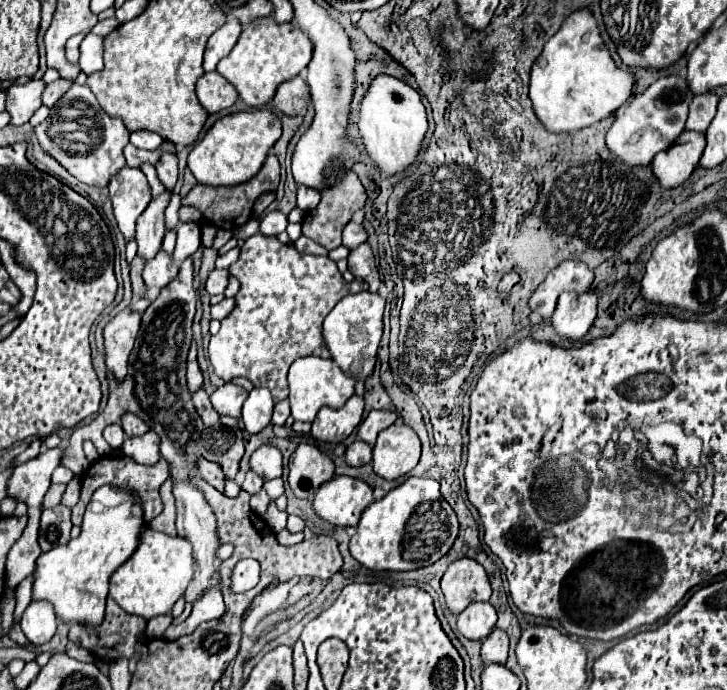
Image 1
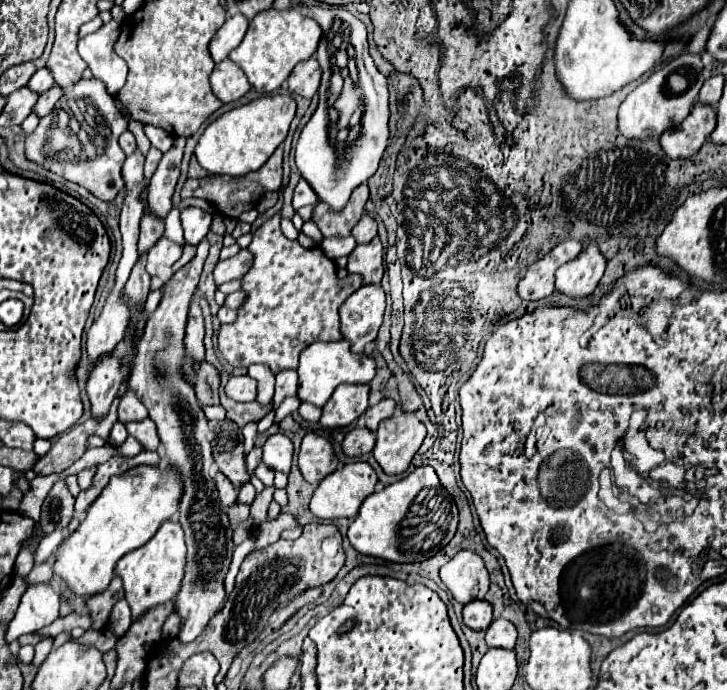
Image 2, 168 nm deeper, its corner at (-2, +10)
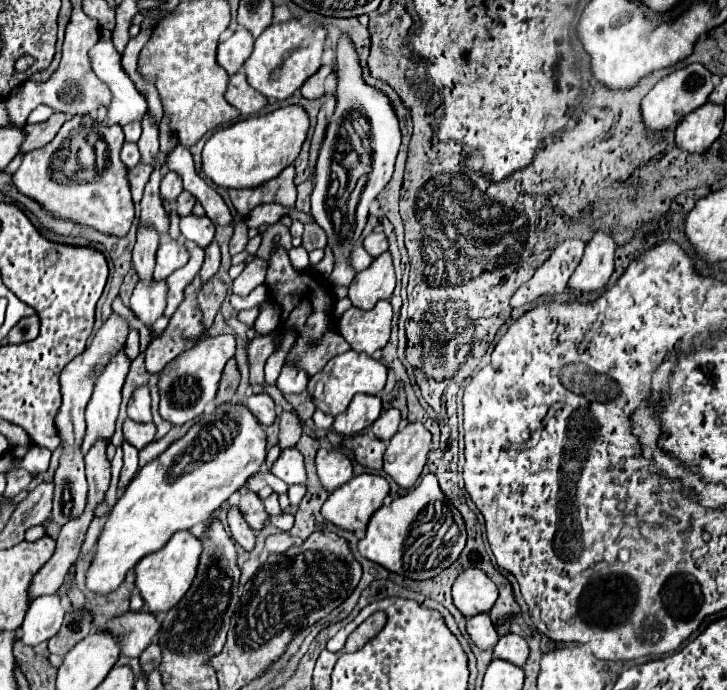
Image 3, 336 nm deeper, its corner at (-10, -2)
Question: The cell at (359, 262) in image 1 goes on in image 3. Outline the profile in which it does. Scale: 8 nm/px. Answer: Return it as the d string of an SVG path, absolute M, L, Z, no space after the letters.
M385 252L373 264L359 272L349 286L349 300L355 308L371 310L379 300L389 300L395 290L395 270L391 254Z

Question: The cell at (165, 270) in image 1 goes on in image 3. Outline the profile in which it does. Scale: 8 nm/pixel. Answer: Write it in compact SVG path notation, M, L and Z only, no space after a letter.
M163 238L157 250L157 264L155 264L155 280L165 280L171 272L185 266L189 260L189 252L183 240Z

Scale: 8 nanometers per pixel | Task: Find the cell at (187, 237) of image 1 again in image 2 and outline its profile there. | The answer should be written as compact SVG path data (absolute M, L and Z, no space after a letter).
M183 208L181 210L181 224L185 230L185 242L197 246L209 232L211 214L203 212L201 208Z

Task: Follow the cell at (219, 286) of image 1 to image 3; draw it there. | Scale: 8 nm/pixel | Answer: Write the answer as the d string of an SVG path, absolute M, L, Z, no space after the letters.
M253 258L245 270L235 278L233 282L233 294L239 294L239 296L247 296L253 288L257 288L259 284L265 282L265 272L267 272L267 260L261 260L261 258Z

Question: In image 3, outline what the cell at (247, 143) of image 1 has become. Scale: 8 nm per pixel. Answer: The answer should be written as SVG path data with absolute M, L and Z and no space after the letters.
M285 106L265 116L251 116L211 134L203 148L203 172L223 188L255 188L291 166L307 138L309 120L301 106Z

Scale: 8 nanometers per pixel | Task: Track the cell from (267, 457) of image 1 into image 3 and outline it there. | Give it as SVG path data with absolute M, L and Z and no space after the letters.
M287 448L281 452L281 456L275 460L273 470L277 478L281 478L285 484L303 484L305 482L305 466L303 466L303 454L297 448Z

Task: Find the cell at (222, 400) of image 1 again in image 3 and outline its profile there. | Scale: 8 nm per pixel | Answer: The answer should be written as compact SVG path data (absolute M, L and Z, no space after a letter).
M255 394L247 398L247 408L253 412L253 416L263 424L269 426L275 422L277 412L275 412L275 402L267 394Z

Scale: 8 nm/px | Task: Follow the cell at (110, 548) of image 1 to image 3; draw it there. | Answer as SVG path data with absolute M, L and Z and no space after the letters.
M209 404L201 420L135 474L113 506L97 540L97 554L87 572L87 588L97 594L113 592L143 556L161 550L175 532L207 520L249 476L261 470L265 454L263 426L245 404Z

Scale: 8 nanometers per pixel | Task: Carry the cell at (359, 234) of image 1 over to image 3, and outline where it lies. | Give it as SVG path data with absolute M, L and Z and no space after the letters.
M371 232L371 234L363 240L363 248L365 248L373 258L377 258L377 256L381 256L383 252L389 250L389 244L387 244L387 238L385 238L383 232Z

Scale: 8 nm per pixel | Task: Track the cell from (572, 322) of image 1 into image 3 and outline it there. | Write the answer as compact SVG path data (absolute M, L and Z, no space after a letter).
M595 232L595 236L587 242L585 254L575 268L569 286L579 292L595 292L601 290L613 274L613 254L615 242L605 232Z

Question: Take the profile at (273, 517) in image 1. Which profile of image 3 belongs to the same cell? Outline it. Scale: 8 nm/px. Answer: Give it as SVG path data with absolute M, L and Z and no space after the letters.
M285 364L281 370L281 376L277 378L277 388L283 394L299 394L307 388L307 372L303 368L295 368L295 364Z

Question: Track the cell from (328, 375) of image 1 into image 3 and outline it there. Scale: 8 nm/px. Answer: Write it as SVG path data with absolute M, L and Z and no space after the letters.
M349 350L345 354L339 354L335 358L331 358L327 362L327 366L309 378L309 386L307 386L307 392L311 394L311 400L313 404L323 410L325 414L331 414L331 416L337 416L341 414L351 398L357 394L357 392L363 392L363 394L379 394L385 386L385 380L387 380L387 368L383 362L379 360L373 360L371 356L367 354L359 354L355 350Z

